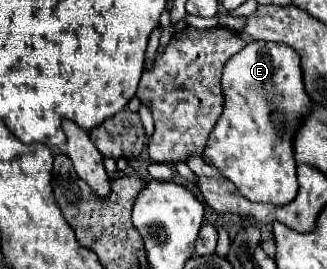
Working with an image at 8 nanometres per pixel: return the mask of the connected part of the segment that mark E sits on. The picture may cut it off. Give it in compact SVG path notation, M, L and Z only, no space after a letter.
M250 41L242 51L228 59L222 75L224 87L224 111L210 133L208 145L204 149L204 161L218 167L226 179L230 179L240 195L248 201L270 203L270 205L288 205L298 191L296 183L296 163L292 157L292 133L296 131L296 117L306 115L310 97L302 85L300 57L292 47L272 41Z

